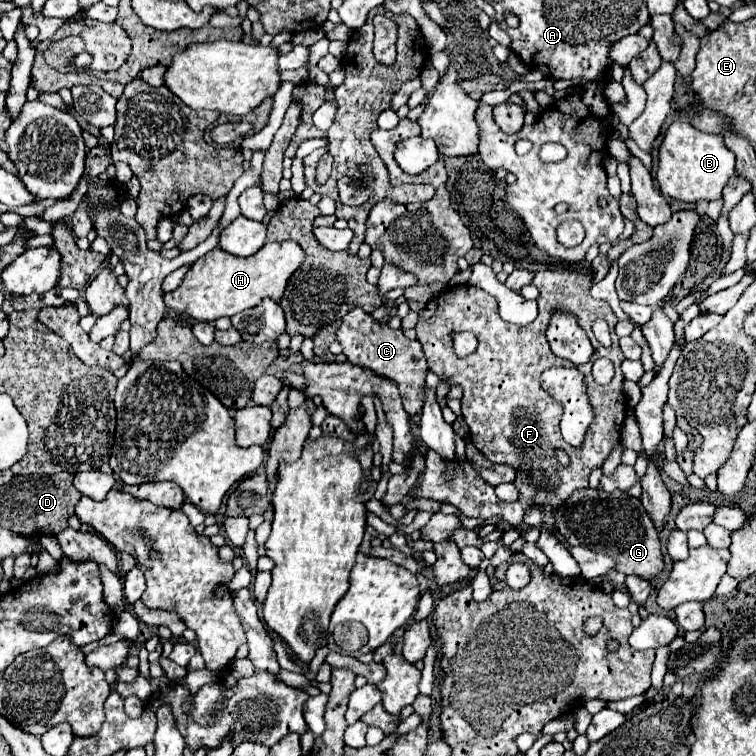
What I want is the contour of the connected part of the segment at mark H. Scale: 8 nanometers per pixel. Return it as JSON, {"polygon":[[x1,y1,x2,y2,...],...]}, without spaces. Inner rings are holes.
{"polygon":[[292,240,264,244,256,254,248,258,238,258,220,248,214,248,190,266,176,290,164,294,164,302,168,308,188,314,200,322,214,322,220,316,230,318,242,310,254,308,264,298,280,302,280,296,288,284,288,276,292,276,292,272,296,272,302,262,304,250]]}

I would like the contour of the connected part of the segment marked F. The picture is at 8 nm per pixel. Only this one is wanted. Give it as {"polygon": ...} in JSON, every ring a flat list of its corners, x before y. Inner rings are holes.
{"polygon":[[570,269,545,270,535,274,532,284,540,290,540,295,537,300,538,318,530,326,516,326,516,324,504,322,500,318,500,314,498,314,498,302,496,302,496,298,492,294,488,294,482,288,476,288,472,284,460,284,460,286,448,288,438,298,434,298,434,300,430,300,426,304,426,308,420,312,420,320,416,324,416,340,422,344,428,368,432,372,436,372,440,378,448,378,450,384,460,384,462,386,462,390,464,390,464,396,460,400,462,402,462,416,464,416,464,420,468,424,472,442,478,448,478,452,482,456,486,456,488,460,492,460,492,462,514,464,514,466,520,468,520,474,514,480,514,484,520,490,520,502,522,504,528,504,528,500,532,500,532,496,536,496,536,500,540,500,540,504,544,504,544,508,556,508,556,506,564,504,564,500,568,500,568,496,576,488,588,488,588,474,594,468,604,464,604,460,608,458,610,450,620,440,620,428,622,428,624,414,626,414,626,396,624,396,624,390,622,390,624,376,622,376,622,370,620,370,620,364,624,362,624,354,620,352,618,336,616,336,615,332,616,320,618,320,616,314,614,314,608,302,604,302,604,300,596,300,594,302,594,298,590,296,590,286,592,286,592,276,590,274,582,274,582,272],[554,308,564,308,564,310,572,312,574,316,578,316,580,326,588,332,588,338,590,338,590,342,594,346,592,358,584,366,578,366,586,374,588,396,592,400,592,406,596,408,596,420,594,420,592,428,588,430,584,448,572,448,570,444,564,442,564,438,560,436,560,430,558,430,558,422,560,422,560,414,562,414,560,402,556,402,550,394,546,394,542,390,542,386,540,386,540,374,546,368,552,368,552,366,570,366,572,368,572,362,562,360,562,358,552,354,552,350,548,348,546,336,544,336,544,332,548,328,548,316,552,314],[596,318,604,318,610,325,612,339,610,348,604,348,602,344,598,344,598,340,594,338,594,334,590,330,590,326,592,326,592,322],[464,330,472,332,478,338,478,348,470,356,458,358,454,354,454,350,452,350,452,336,456,332,464,332],[600,356,608,356,614,362,614,378,606,386,596,384,594,378,592,378,592,364],[556,446,564,448,566,454,570,456,568,468,562,468,556,462,556,458,554,458,554,448]]}

